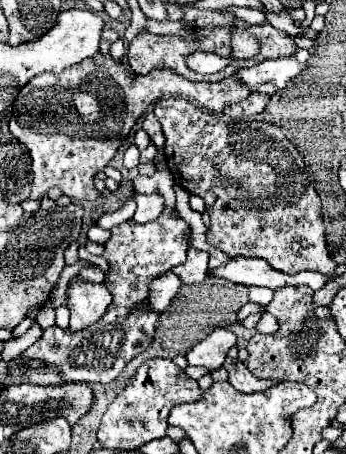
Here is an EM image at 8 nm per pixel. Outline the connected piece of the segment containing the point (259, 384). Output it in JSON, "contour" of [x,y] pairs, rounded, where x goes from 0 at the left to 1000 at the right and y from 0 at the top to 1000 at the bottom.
{"contour":[[[653,791],[653,800],[647,800],[647,813],[665,822],[665,844],[671,844],[671,852],[682,857],[682,861],[699,861],[699,866],[746,866],[746,861],[769,861],[769,857],[780,857],[780,852],[792,852],[792,848],[803,848],[809,839],[780,839],[780,835],[746,835],[746,830],[734,830],[728,822],[717,822],[717,813],[694,800],[694,795],[682,795],[682,804],[671,804],[671,791]]]}

